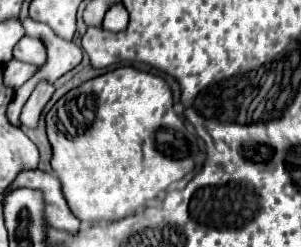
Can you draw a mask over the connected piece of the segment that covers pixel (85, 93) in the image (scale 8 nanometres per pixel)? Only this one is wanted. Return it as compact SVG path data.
M131 65L107 71L65 93L47 113L45 125L53 149L51 167L61 181L69 209L79 221L123 219L195 169L197 137L185 125L181 133L181 117L173 111L169 85L161 77Z

